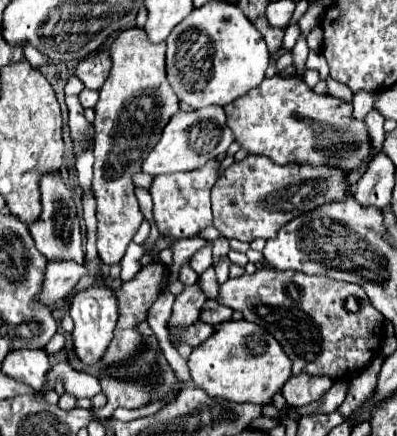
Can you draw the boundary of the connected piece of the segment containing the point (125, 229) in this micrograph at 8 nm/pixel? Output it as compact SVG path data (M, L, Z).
M129 28L117 34L109 58L111 70L99 88L93 122L93 190L97 200L97 250L105 264L115 264L125 256L127 244L143 222L131 176L141 170L141 162L159 140L163 126L179 110L179 100L165 78L165 42L159 46L147 42L145 30Z

